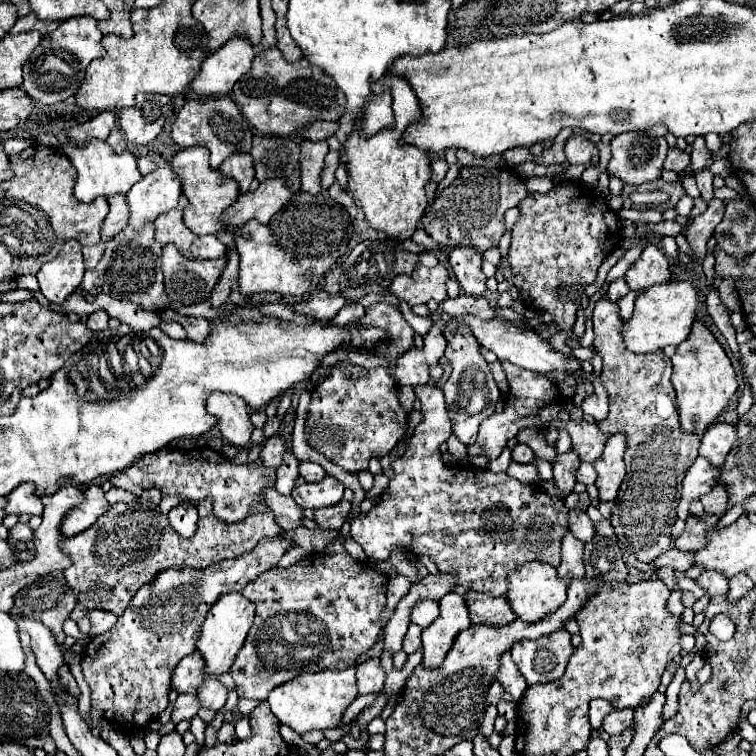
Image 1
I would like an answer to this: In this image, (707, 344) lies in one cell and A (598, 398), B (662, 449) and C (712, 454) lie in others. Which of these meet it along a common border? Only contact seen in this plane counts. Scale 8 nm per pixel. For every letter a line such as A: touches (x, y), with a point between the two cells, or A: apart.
A: apart
B: touches (676, 403)
C: touches (708, 427)

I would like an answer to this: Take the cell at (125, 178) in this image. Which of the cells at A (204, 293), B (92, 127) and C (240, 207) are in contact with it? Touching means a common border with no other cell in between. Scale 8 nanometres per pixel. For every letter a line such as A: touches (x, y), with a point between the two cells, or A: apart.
A: apart
B: touches (86, 141)
C: apart

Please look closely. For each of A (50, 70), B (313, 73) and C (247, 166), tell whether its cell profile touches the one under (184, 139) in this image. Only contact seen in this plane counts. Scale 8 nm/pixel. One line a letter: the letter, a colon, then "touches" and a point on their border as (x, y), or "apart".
A: apart
B: touches (241, 112)
C: touches (233, 153)

